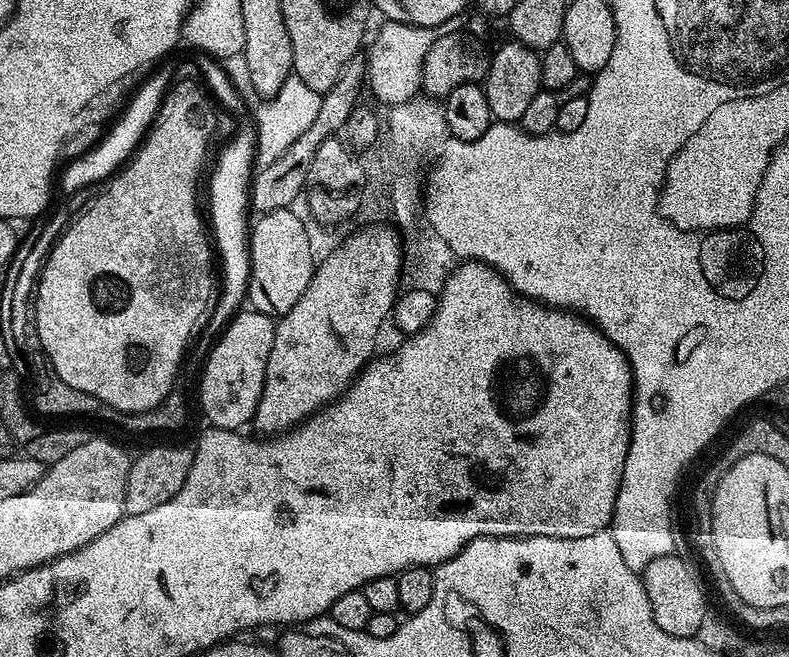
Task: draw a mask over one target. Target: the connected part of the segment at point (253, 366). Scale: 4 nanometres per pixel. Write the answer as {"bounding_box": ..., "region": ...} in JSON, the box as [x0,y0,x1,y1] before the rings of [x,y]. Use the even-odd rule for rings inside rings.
{"bounding_box":[200,310,276,430],"region":[[[245,310],[237,311],[236,315],[224,325],[222,331],[219,333],[216,345],[212,348],[212,353],[208,356],[208,361],[204,364],[204,373],[200,376],[200,408],[204,411],[204,416],[208,419],[207,423],[213,428],[231,428],[233,430],[243,429],[245,426],[243,424],[251,425],[253,423],[254,417],[256,415],[256,407],[258,402],[262,398],[262,386],[264,385],[264,379],[266,378],[266,362],[270,358],[270,346],[274,346],[274,334],[276,333],[276,320],[271,316],[262,314],[255,310]]]}

